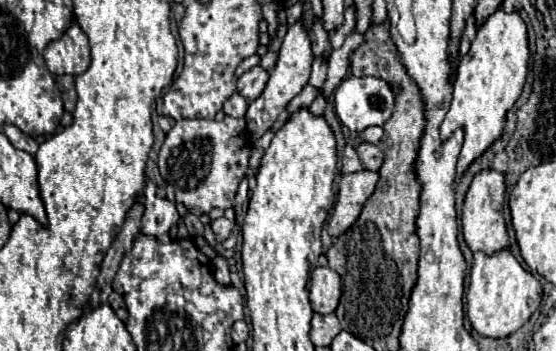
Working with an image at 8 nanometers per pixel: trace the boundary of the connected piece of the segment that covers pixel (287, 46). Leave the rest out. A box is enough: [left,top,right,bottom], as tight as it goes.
[245,22,313,138]

